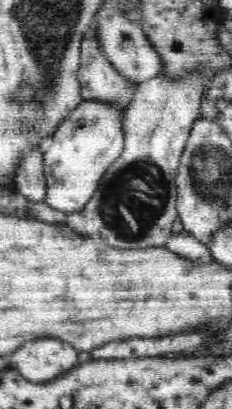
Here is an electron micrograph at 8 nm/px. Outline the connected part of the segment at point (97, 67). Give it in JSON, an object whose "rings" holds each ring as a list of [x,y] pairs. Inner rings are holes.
{"rings":[[[96,16],[91,19],[90,25],[87,26],[86,33],[83,34],[82,50],[80,57],[82,61],[79,62],[78,83],[80,87],[80,96],[86,101],[108,100],[116,102],[118,106],[126,106],[132,101],[132,93],[135,91],[127,79],[124,79],[118,70],[114,69],[112,62],[107,59],[107,55],[103,55],[103,43],[100,37],[100,24]]]}

